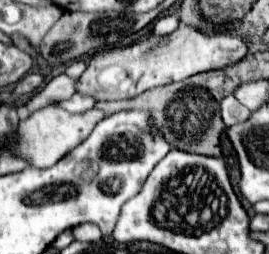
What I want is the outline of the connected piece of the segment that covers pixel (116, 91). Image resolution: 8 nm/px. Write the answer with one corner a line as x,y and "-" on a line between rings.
180,26
168,36
150,34
146,40
140,40
126,48
114,48
108,52
98,52
86,72
78,78
78,92
90,94
96,100
124,100
134,98
150,88
186,80
194,74
218,70
230,62
238,62
248,52
248,44
236,34
222,32
208,36
194,26

